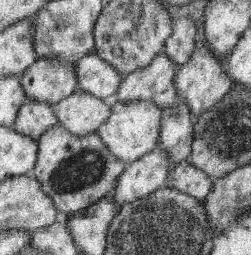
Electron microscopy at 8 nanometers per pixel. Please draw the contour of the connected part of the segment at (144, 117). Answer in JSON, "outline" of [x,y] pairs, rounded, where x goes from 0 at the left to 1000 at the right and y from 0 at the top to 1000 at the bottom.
{"outline":[[[586,392],[482,396],[442,412],[442,459],[398,498],[394,522],[442,600],[474,616],[474,631],[530,639],[633,576],[641,494],[653,482],[653,431],[633,412]]]}

